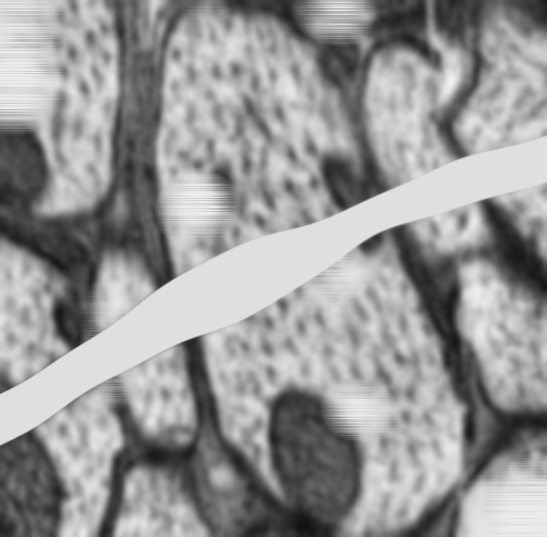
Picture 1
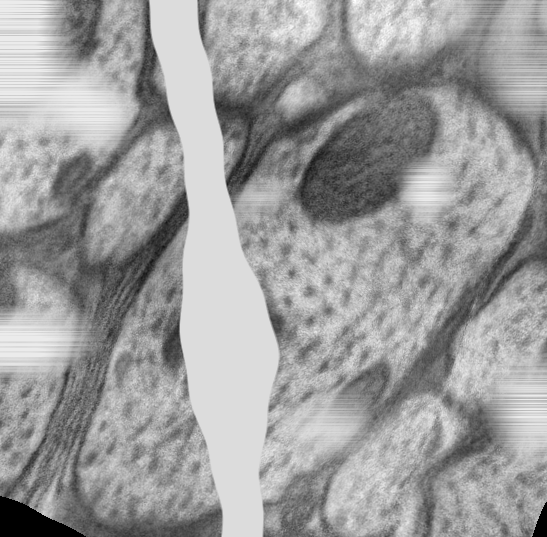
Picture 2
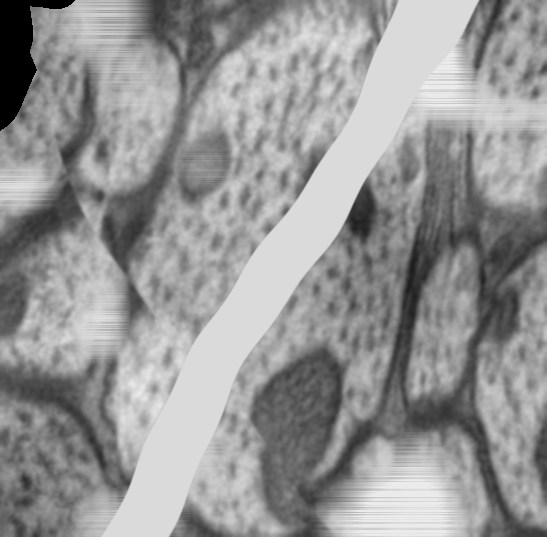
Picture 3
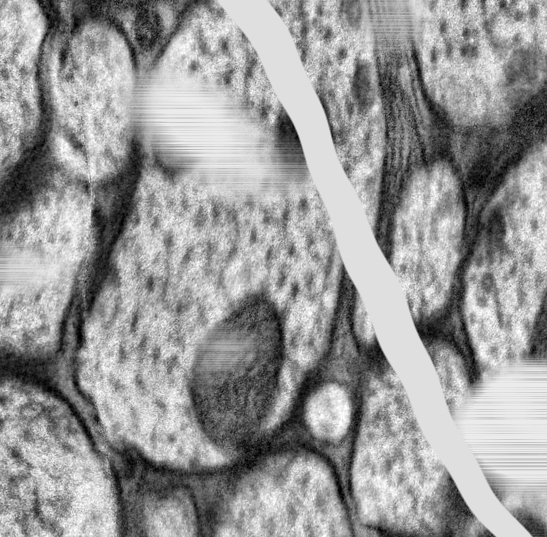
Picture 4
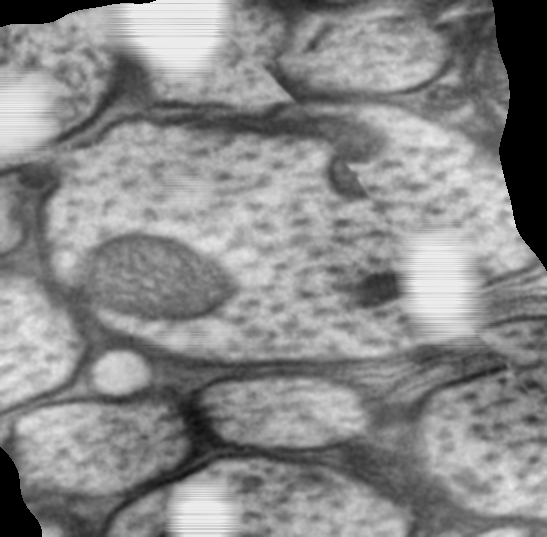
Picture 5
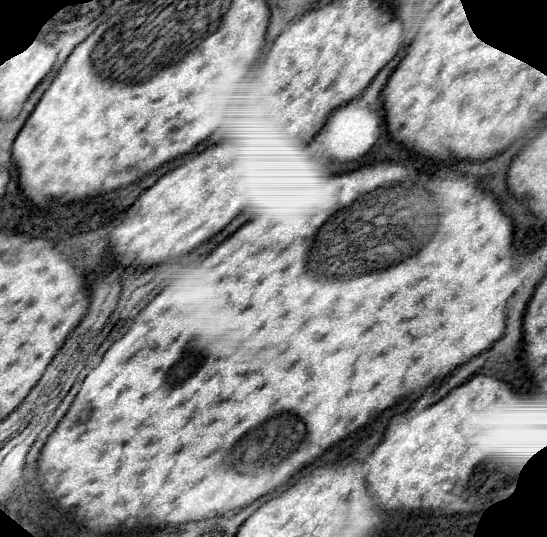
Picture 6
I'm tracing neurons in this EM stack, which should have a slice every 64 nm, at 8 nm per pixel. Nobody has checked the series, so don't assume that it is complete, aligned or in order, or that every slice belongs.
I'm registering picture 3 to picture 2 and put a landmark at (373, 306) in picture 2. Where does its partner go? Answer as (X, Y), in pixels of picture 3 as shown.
(226, 254)

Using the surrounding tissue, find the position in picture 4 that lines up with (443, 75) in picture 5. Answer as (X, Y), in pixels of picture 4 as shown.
(122, 24)

